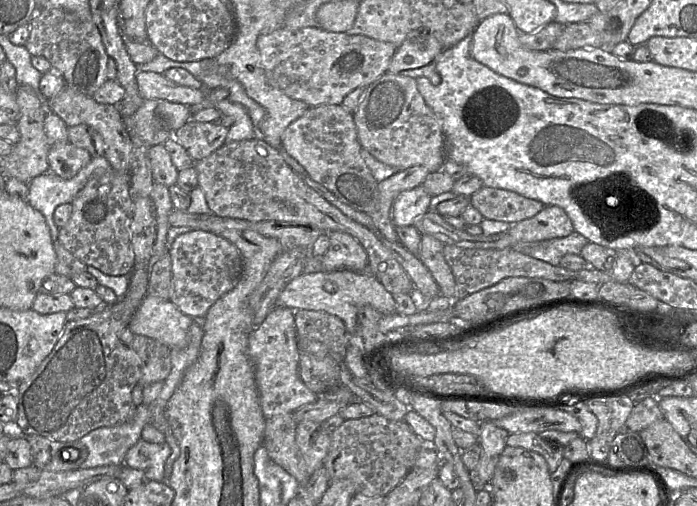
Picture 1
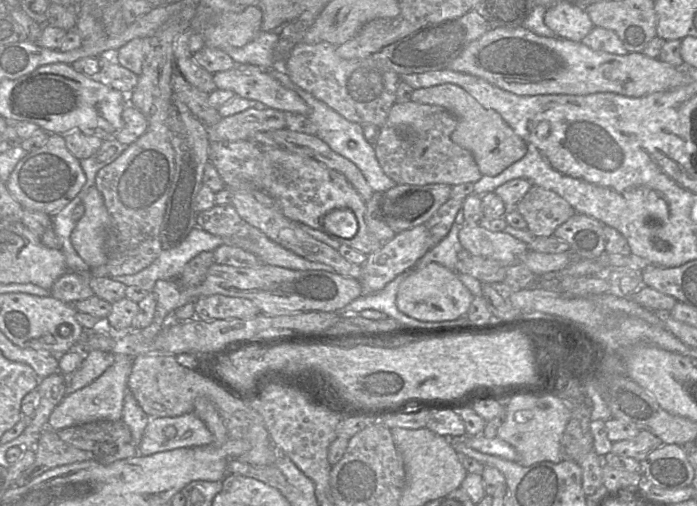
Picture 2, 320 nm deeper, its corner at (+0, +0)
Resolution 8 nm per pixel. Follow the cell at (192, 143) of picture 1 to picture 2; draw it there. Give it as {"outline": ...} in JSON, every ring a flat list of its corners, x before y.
{"outline":[[251,107,243,112,222,118,213,126,206,126,210,142,248,140,258,132,271,132,286,128,286,112,274,108,259,110]]}

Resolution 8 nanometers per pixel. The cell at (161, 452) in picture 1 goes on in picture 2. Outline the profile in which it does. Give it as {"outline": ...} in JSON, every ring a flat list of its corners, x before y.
{"outline":[[193,412,152,418,143,431,137,454,150,456,179,448,205,446,213,441,206,425]]}

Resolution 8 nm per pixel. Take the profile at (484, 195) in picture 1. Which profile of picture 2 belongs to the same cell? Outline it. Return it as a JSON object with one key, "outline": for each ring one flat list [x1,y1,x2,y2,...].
{"outline":[[534,185,516,204,515,210,525,219,527,230,536,237,553,236,554,231,576,213,574,208,557,193]]}

